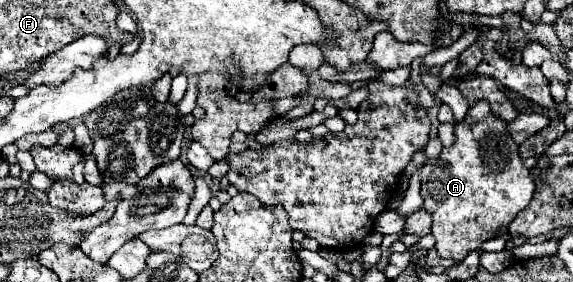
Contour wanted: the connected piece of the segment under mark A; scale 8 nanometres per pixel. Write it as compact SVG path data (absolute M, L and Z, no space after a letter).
M480 100L468 110L466 118L456 124L456 142L442 150L436 164L422 166L420 196L424 198L424 210L432 216L432 236L436 238L434 248L438 250L438 256L462 262L472 250L482 252L482 242L490 240L502 226L508 226L514 216L530 204L534 188L530 170L518 156L518 144L510 140L506 132L506 122L494 118L486 100Z

